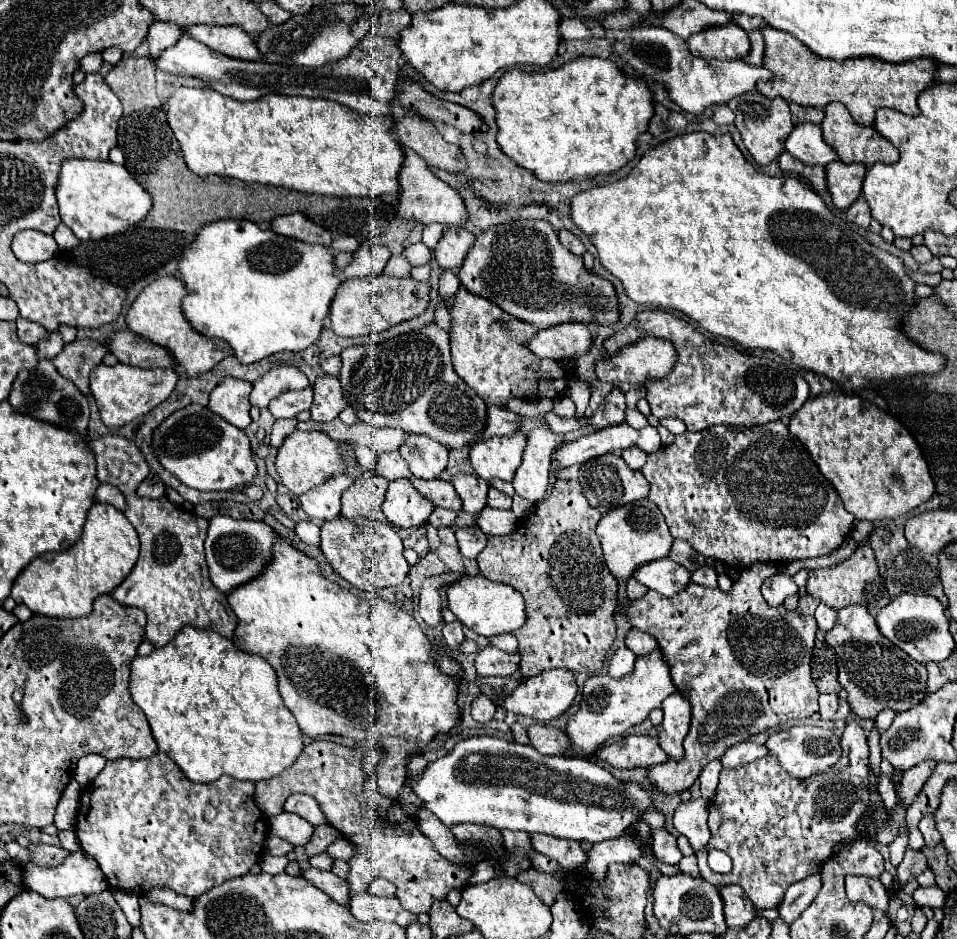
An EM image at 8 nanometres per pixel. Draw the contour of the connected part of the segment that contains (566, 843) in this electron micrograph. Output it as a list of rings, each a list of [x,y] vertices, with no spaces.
[[[532,834],[532,848],[556,860],[568,872],[578,870],[586,862],[586,852],[578,840],[558,840],[546,834]]]

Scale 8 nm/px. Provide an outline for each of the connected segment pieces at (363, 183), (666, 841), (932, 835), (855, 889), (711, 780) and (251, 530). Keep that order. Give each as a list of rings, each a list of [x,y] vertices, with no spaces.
[[[178,88],[166,102],[166,120],[172,128],[188,170],[198,176],[228,176],[242,182],[258,182],[276,188],[288,188],[306,194],[324,196],[382,196],[396,194],[398,172],[404,160],[400,144],[394,140],[390,116],[368,118],[356,114],[338,102],[306,96],[266,94],[254,102],[226,98],[212,88]]]
[[[666,828],[654,830],[654,832],[652,832],[652,838],[654,838],[654,844],[652,844],[654,856],[656,856],[660,862],[666,862],[666,864],[678,864],[678,862],[680,862],[682,852],[680,852],[678,846],[676,846],[676,838],[674,838]]]
[[[926,814],[920,820],[918,826],[923,835],[925,845],[936,846],[940,842],[940,832],[936,830],[936,824],[934,824],[934,814]]]
[[[848,876],[846,878],[846,894],[852,902],[866,902],[868,906],[878,906],[886,916],[888,914],[888,894],[880,880],[866,878],[866,876]]]
[[[712,760],[700,772],[700,792],[702,792],[704,800],[710,800],[714,796],[716,786],[718,786],[718,774],[720,774],[720,770],[722,770],[720,760]]]
[[[214,516],[210,520],[208,536],[204,540],[206,564],[214,586],[224,594],[228,594],[234,588],[250,582],[252,578],[258,578],[272,560],[272,546],[274,546],[274,540],[278,540],[276,536],[278,534],[266,522]]]

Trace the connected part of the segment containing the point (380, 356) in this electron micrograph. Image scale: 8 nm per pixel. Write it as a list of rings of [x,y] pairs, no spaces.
[[[436,324],[380,344],[346,348],[340,382],[358,420],[374,428],[402,428],[440,440],[448,448],[462,448],[480,440],[478,432],[486,424],[486,402],[454,372],[450,336]]]

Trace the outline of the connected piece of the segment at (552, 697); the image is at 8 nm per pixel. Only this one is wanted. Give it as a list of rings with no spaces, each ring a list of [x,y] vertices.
[[[552,669],[524,680],[514,688],[512,694],[506,694],[504,690],[498,688],[496,702],[506,712],[522,714],[533,718],[536,722],[548,723],[552,718],[562,715],[564,710],[573,703],[576,695],[577,685],[573,673],[564,669]]]

